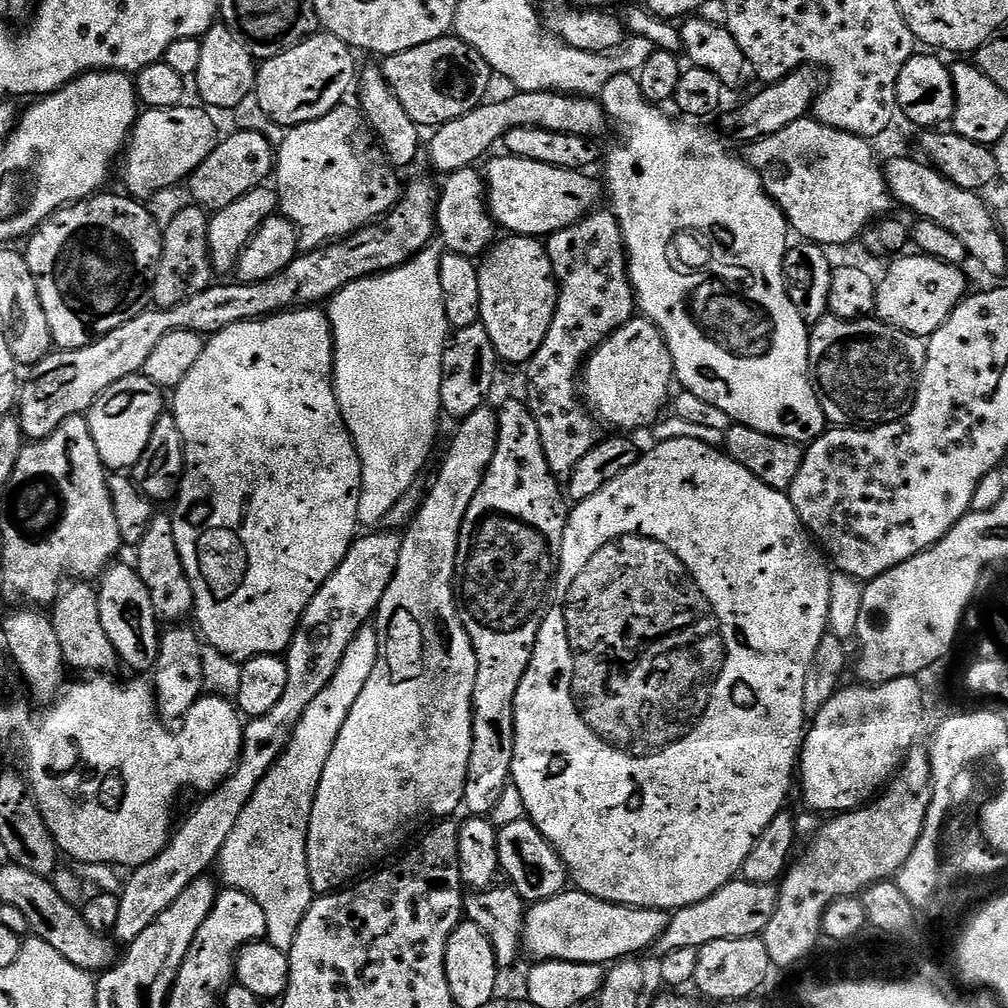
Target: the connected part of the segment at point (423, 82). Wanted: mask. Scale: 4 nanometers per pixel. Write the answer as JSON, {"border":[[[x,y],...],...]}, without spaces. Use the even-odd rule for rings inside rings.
{"border":[[[455,34],[422,42],[422,46],[402,50],[402,54],[383,57],[382,71],[385,82],[392,87],[398,102],[402,102],[402,110],[424,130],[435,130],[446,122],[454,122],[454,118],[462,118],[462,114],[470,114],[470,110],[485,103],[484,95],[494,81],[486,58]]]}

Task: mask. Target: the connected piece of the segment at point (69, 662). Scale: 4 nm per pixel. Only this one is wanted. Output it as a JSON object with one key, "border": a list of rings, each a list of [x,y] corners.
{"border":[[[76,582],[65,587],[50,608],[54,634],[58,634],[65,665],[69,669],[85,668],[88,674],[103,673],[117,663],[114,646],[110,646],[110,638],[106,638],[106,629],[102,626],[102,614],[98,614],[96,594],[97,589],[91,583]]]}

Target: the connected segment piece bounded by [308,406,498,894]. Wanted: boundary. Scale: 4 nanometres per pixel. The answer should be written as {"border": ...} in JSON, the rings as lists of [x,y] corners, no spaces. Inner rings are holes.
{"border":[[[485,406],[474,410],[474,414],[459,421],[455,427],[456,433],[452,436],[452,445],[449,446],[448,453],[445,454],[444,461],[441,462],[440,469],[436,472],[436,481],[429,486],[428,493],[426,491],[423,493],[420,507],[417,508],[415,516],[403,529],[396,573],[376,610],[374,627],[378,634],[378,662],[374,662],[374,674],[370,674],[370,678],[366,678],[366,686],[362,686],[362,694],[358,694],[358,702],[354,702],[354,706],[338,734],[338,742],[334,742],[334,750],[330,750],[330,758],[322,770],[322,782],[316,791],[314,810],[310,814],[310,826],[308,827],[308,873],[310,874],[313,893],[316,894],[338,892],[342,888],[349,887],[361,874],[367,873],[373,866],[379,865],[381,863],[379,860],[383,856],[390,855],[399,844],[405,843],[404,845],[407,845],[409,843],[408,835],[415,830],[416,823],[423,816],[436,816],[432,818],[455,817],[457,815],[455,812],[461,811],[464,802],[466,770],[470,766],[470,750],[472,749],[472,691],[476,677],[476,655],[472,649],[472,639],[466,634],[460,621],[460,615],[456,613],[456,597],[454,595],[456,551],[458,550],[460,527],[466,518],[466,510],[470,506],[478,486],[482,486],[482,478],[486,474],[496,449],[498,422],[495,411],[491,407]]]}

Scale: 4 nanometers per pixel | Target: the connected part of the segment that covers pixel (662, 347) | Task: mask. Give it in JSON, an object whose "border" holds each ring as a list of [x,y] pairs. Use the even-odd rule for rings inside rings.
{"border":[[[633,318],[627,320],[625,324],[616,331],[613,336],[607,336],[605,340],[593,350],[592,355],[584,361],[582,365],[582,399],[589,412],[596,417],[597,421],[603,422],[605,425],[613,424],[613,429],[616,430],[628,430],[624,428],[648,428],[656,419],[660,416],[660,411],[664,408],[664,403],[666,405],[670,400],[670,393],[673,384],[674,388],[674,373],[672,370],[672,355],[668,349],[668,343],[664,341],[664,335],[662,335],[658,329],[656,329],[655,324],[650,320],[645,320],[643,318]]]}

